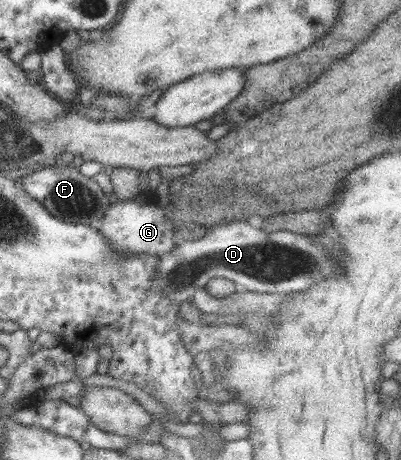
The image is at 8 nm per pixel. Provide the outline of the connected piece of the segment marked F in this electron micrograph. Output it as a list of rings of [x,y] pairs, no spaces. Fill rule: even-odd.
[[[51,164],[51,166],[39,168],[21,176],[21,185],[25,193],[41,203],[43,209],[54,218],[59,218],[62,222],[83,224],[93,229],[99,229],[102,226],[102,219],[110,205],[97,183],[92,178],[83,176],[70,164],[67,166]]]

